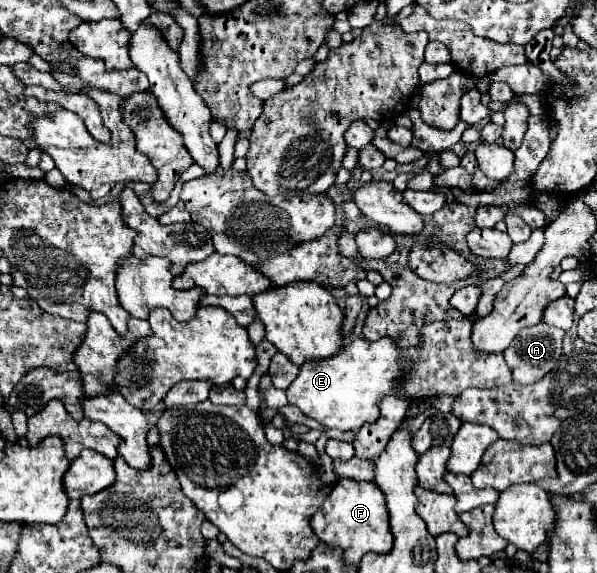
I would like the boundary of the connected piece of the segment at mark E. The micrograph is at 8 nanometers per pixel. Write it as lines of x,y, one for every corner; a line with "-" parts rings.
448,319
426,323
420,329
418,347
402,349
398,341
354,339
338,355
310,361
300,367
298,377
286,389
288,403
302,409
306,417
316,419
326,429
358,431
364,423
374,423
380,415
380,401
386,395
398,395
410,403
438,395
460,395
468,387
494,389
512,383
502,353
476,353
472,349
472,321

